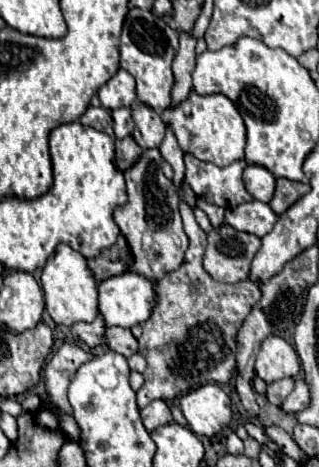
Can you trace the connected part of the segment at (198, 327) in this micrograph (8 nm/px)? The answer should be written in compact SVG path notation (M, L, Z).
M181 203L181 217L183 217L183 227L189 237L189 247L185 251L185 259L177 271L167 273L161 281L155 285L155 307L151 309L151 317L143 323L143 335L139 337L139 353L147 361L147 369L143 371L145 383L137 391L137 407L143 409L147 403L155 399L175 399L177 395L183 395L195 387L201 387L207 381L215 383L227 383L233 373L235 373L235 335L245 317L249 315L251 307L261 299L261 289L259 283L253 283L249 279L231 285L231 283L219 283L207 275L203 269L203 251L207 245L207 235L199 229L193 211Z

